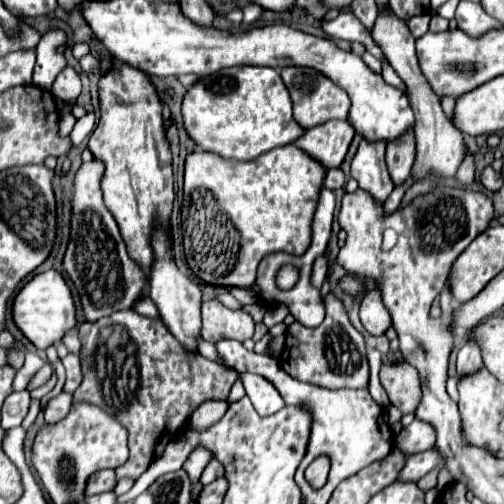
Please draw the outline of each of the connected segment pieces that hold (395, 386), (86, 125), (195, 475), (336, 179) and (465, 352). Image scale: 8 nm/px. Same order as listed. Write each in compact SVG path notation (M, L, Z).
M384 363L380 369L380 381L392 405L396 405L404 415L414 413L418 401L422 399L422 393L420 393L418 371L412 365Z
M90 111L90 113L86 113L84 117L80 117L80 119L76 121L76 125L74 125L72 133L70 133L72 147L78 147L78 145L84 141L84 137L88 137L88 135L90 135L92 127L94 127L94 113Z
M196 449L190 457L188 457L188 461L184 463L184 471L188 473L188 477L190 477L190 481L192 483L196 483L198 479L200 479L200 473L204 471L204 467L206 467L206 463L212 459L212 455L206 451L206 449Z
M330 169L330 171L326 171L326 177L324 177L324 187L326 189L336 191L336 189L344 187L344 183L346 183L346 177L344 177L342 169Z
M468 341L458 351L458 377L464 377L468 373L474 373L482 367L482 353L478 349L476 341Z

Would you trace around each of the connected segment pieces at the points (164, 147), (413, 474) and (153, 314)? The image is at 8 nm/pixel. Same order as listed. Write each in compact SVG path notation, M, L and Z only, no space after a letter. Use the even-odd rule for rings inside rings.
M112 59L112 67L108 73L104 73L98 81L98 97L100 97L100 121L96 129L92 131L88 139L88 149L94 153L96 159L104 161L106 173L102 179L102 193L106 207L112 211L112 215L118 221L118 227L122 231L122 237L128 245L130 257L138 261L138 265L148 275L152 265L152 225L156 219L170 227L172 213L172 201L174 201L174 173L172 173L172 153L170 145L166 141L164 125L162 125L162 103L156 93L156 87L148 79L148 75L132 65L126 65L124 61Z
M434 447L428 451L422 451L422 453L410 455L398 477L404 481L418 481L432 469L438 469L438 491L442 491L448 483L452 483L450 471L446 469L446 461L444 461L442 453L438 453L438 449L434 449Z
M146 297L146 299L142 299L140 301L140 305L136 305L134 307L140 315L146 315L146 317L150 317L150 319L158 319L158 307Z

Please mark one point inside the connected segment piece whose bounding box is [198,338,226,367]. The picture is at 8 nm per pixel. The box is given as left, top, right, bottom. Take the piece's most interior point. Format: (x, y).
(207, 349)

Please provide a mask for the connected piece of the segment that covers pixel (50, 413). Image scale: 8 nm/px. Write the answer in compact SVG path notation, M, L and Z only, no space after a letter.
M60 391L56 397L48 399L48 403L44 405L44 419L48 423L56 423L56 421L64 419L70 411L70 405L72 405L72 393Z

